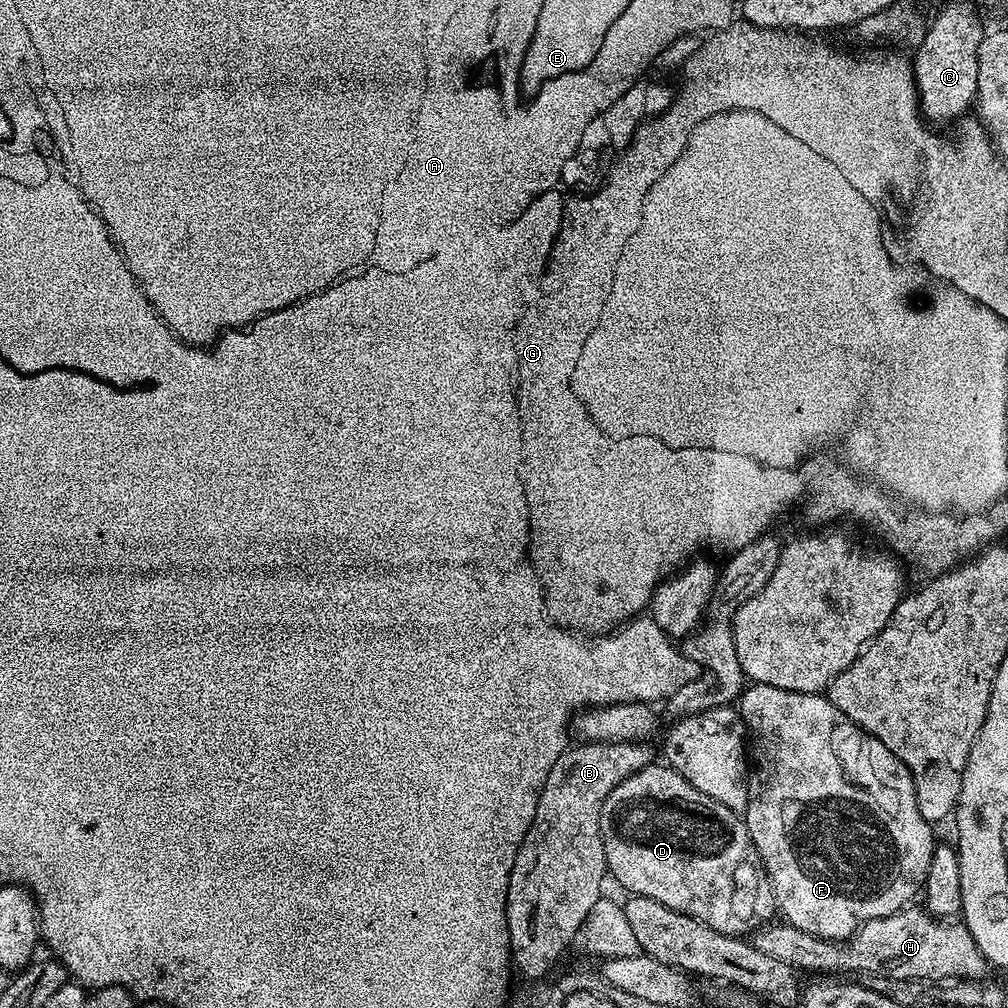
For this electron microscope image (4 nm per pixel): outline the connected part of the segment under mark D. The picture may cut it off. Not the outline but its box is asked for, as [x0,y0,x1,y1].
[600,762,777,937]

